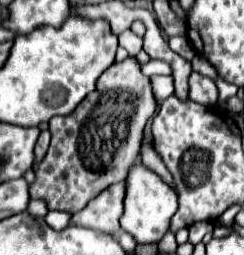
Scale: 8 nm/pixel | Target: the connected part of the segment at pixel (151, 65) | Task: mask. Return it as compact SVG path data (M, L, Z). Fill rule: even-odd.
M149 60L147 64L141 66L143 74L147 76L155 76L155 74L171 74L171 66L163 60Z

